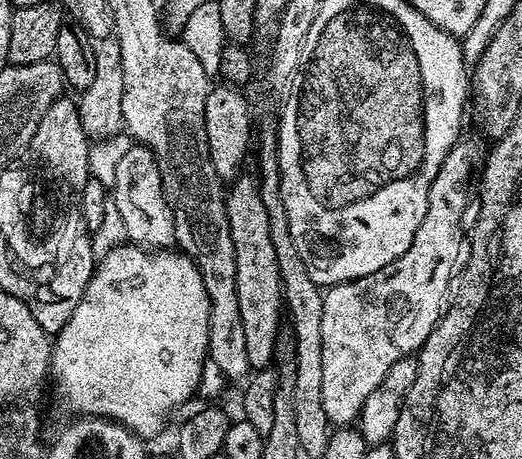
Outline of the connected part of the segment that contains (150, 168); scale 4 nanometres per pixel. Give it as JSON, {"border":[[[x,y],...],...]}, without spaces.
{"border":[[[131,145],[120,155],[116,172],[110,182],[110,195],[114,200],[114,211],[120,214],[120,223],[128,234],[127,242],[141,249],[168,249],[176,242],[174,213],[166,201],[162,189],[162,177],[156,159],[148,147]]]}

